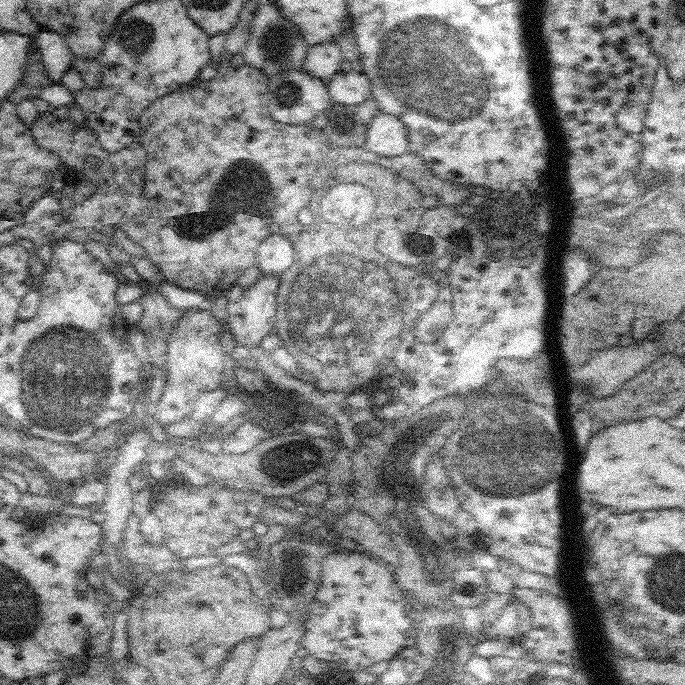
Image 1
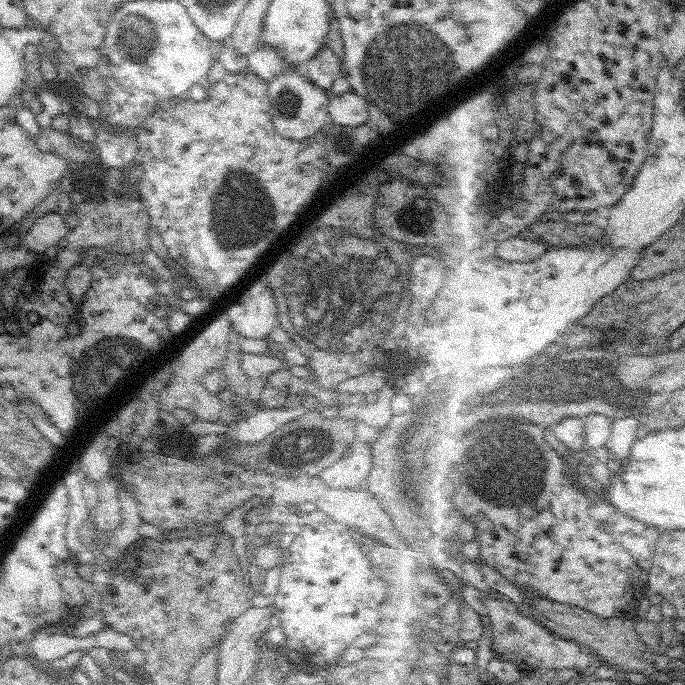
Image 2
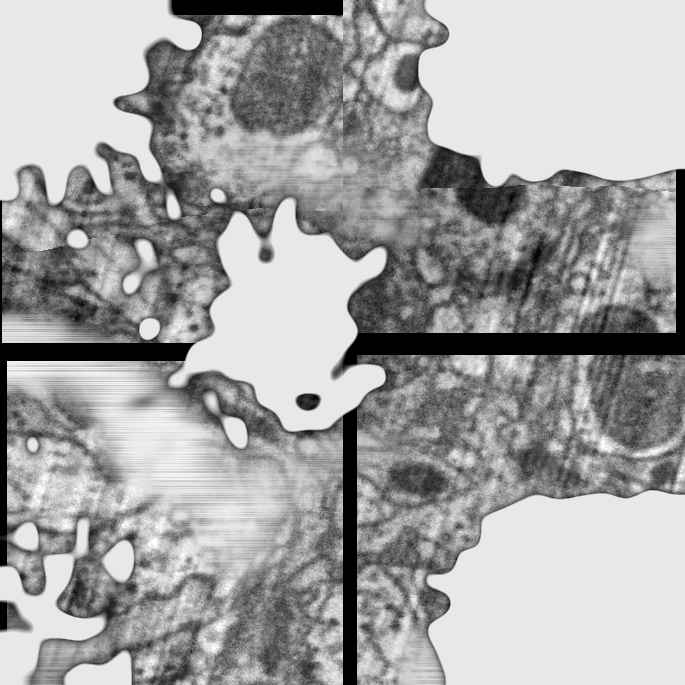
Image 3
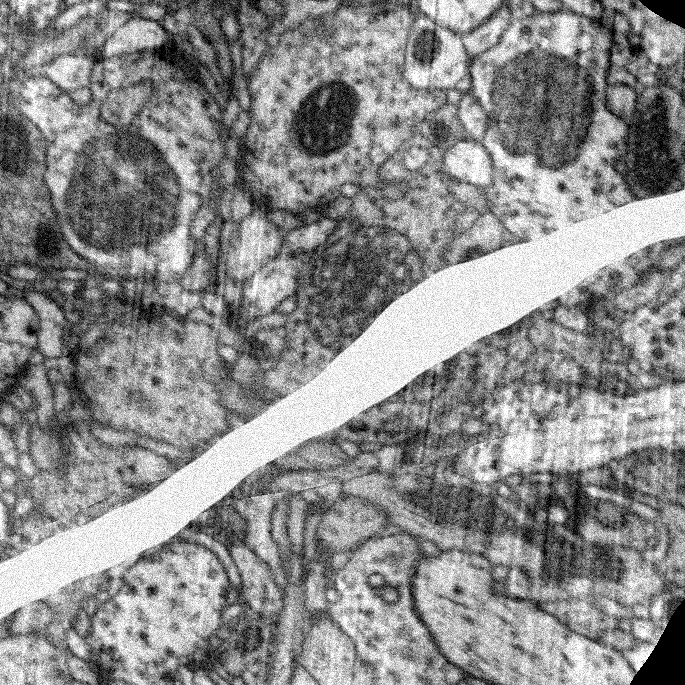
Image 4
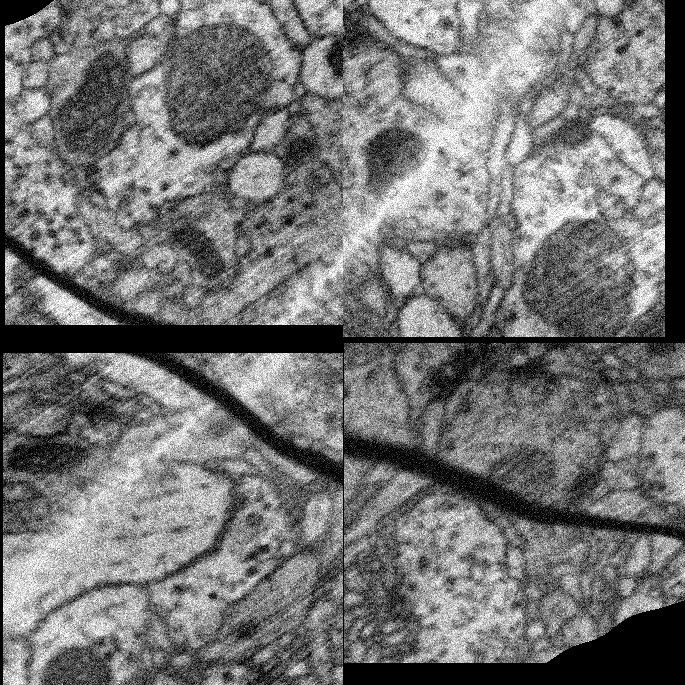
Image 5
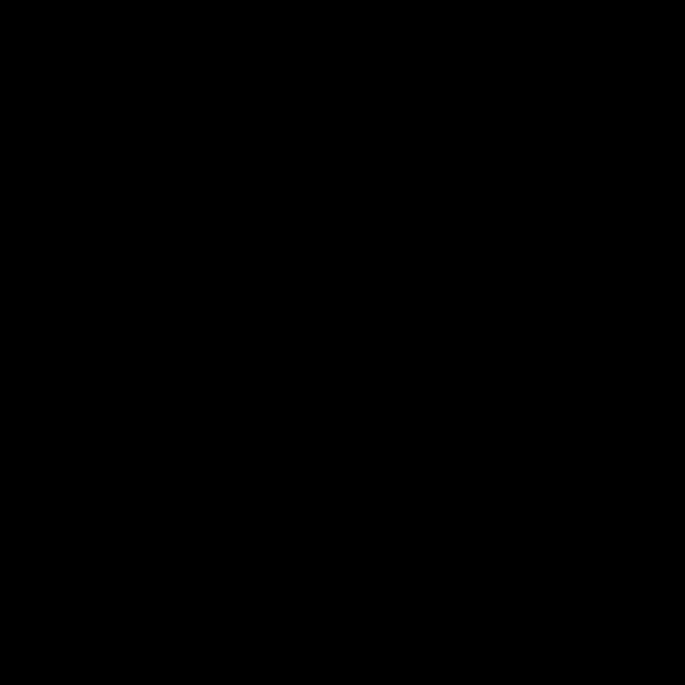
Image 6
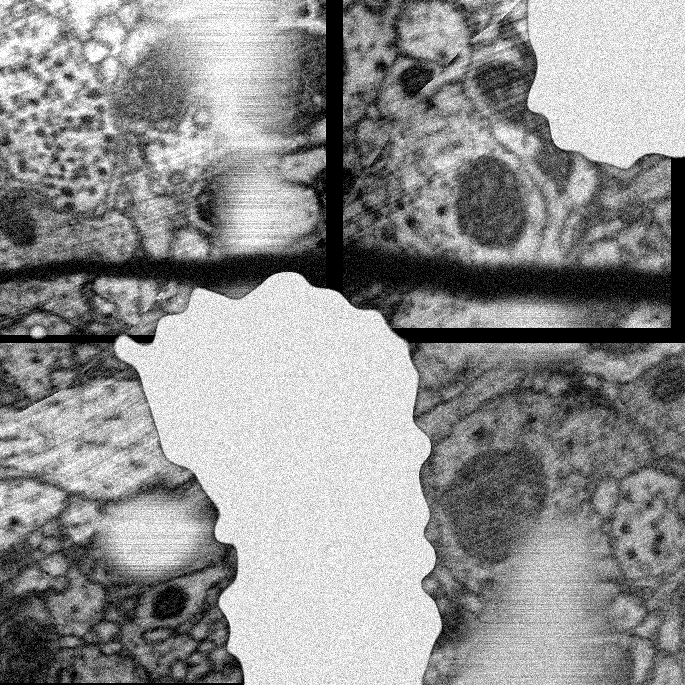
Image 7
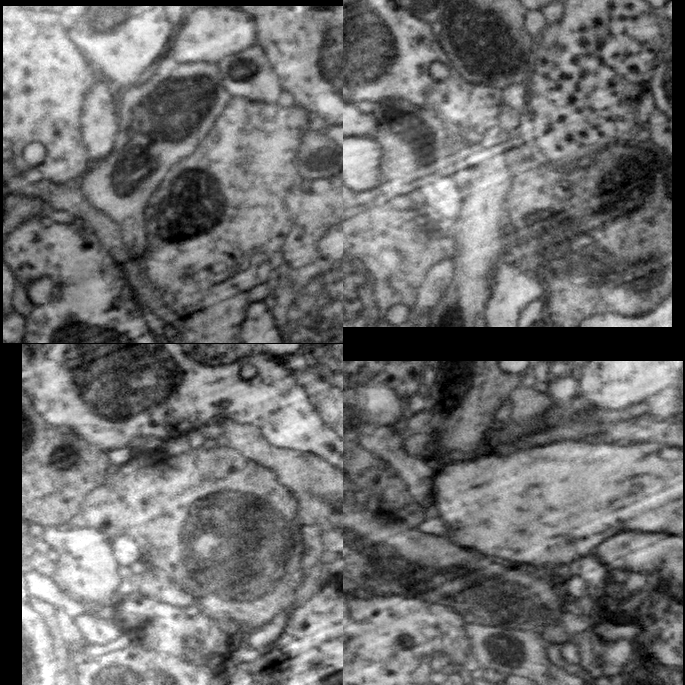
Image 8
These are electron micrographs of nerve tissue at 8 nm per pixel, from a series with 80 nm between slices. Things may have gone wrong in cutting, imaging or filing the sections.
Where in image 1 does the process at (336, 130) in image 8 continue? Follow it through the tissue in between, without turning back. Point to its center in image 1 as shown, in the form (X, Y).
(349, 88)

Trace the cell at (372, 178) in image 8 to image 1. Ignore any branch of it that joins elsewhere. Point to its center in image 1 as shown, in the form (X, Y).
(385, 136)

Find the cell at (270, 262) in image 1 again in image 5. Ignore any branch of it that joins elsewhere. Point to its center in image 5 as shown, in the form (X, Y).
(401, 271)

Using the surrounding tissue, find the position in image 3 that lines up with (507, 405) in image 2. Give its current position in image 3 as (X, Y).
(202, 417)

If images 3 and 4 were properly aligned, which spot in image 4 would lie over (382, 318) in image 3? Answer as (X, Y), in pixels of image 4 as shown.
(335, 290)

